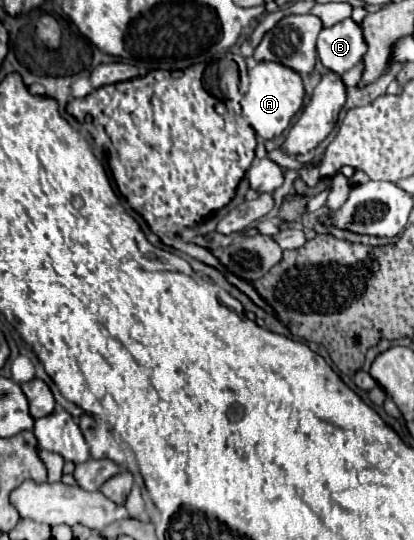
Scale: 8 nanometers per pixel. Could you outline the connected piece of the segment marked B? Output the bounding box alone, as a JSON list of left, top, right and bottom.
[317,17,365,73]

